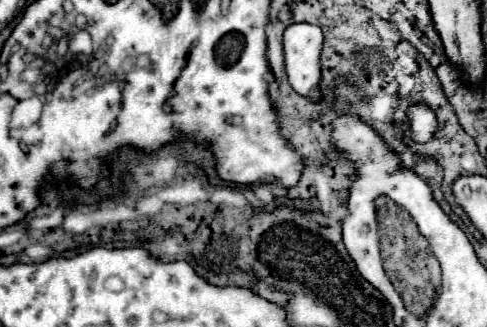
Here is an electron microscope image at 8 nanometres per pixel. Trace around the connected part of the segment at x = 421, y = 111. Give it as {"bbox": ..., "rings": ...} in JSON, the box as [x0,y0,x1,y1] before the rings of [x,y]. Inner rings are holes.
{"bbox":[407,102,439,144],"rings":[[[425,102],[411,104],[407,108],[407,120],[409,120],[409,130],[411,130],[411,140],[417,144],[431,142],[439,132],[437,114]]]}

